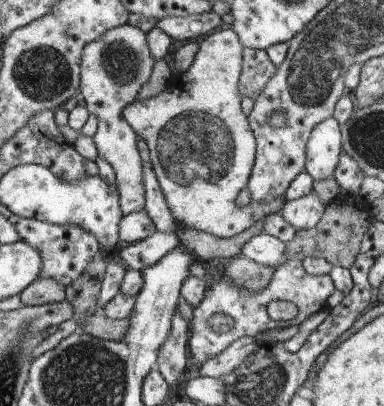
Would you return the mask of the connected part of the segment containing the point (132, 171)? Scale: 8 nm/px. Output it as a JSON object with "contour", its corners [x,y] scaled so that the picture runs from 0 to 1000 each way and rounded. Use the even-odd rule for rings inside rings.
{"contour":[[[320,59],[279,79],[258,101],[234,106],[214,140],[211,232],[232,281],[247,281],[255,313],[242,330],[258,384],[273,392],[305,431],[302,463],[315,483],[323,530],[378,512],[378,473],[367,448],[367,379],[357,367],[359,335],[323,296],[326,268],[352,251],[357,227],[388,197],[398,167],[378,84],[341,59]]]}

